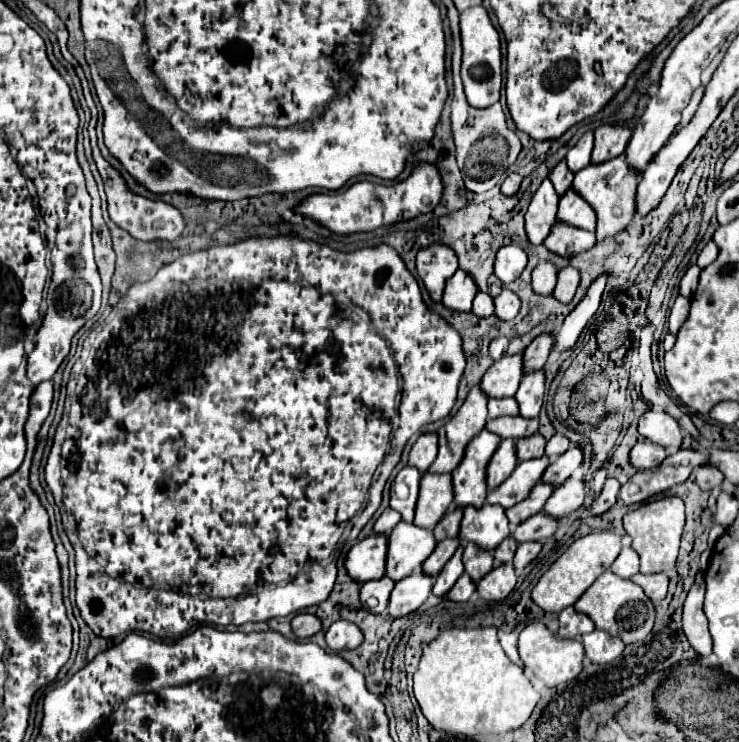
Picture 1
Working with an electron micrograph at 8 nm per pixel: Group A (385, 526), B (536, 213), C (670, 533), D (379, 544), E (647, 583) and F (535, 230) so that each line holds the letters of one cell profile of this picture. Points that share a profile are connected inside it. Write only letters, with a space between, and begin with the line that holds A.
A
B F
C
D
E

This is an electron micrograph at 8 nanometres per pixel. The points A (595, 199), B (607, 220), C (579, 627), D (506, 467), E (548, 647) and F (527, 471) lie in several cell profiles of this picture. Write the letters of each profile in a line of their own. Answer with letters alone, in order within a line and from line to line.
A B
C
D
E
F

